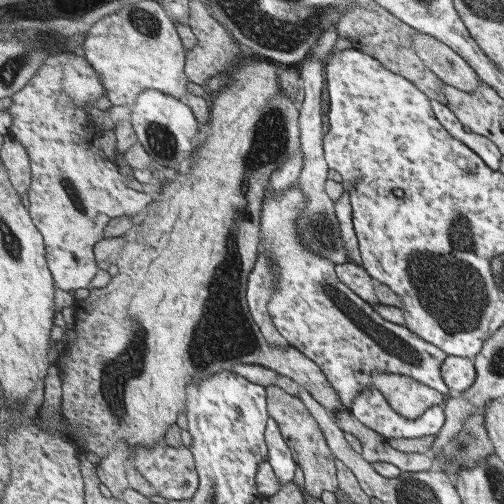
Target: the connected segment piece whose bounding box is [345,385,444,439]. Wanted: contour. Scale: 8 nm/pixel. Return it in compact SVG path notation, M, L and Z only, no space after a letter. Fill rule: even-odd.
M366 386L364 390L352 401L352 406L345 408L348 410L361 424L370 428L373 432L387 438L421 438L437 435L443 428L443 409L438 405L430 406L421 417L415 420L407 420L399 416L386 402L383 395L375 388L375 386Z

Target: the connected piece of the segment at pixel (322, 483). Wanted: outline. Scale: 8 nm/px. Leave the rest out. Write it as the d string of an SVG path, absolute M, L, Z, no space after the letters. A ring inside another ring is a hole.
M273 384L266 387L268 391L268 411L280 426L282 435L293 453L302 476L305 476L305 490L308 495L322 498L325 491L335 491L340 488L336 456L332 453L325 433L316 418L310 413L307 405L299 396L289 394L285 389Z

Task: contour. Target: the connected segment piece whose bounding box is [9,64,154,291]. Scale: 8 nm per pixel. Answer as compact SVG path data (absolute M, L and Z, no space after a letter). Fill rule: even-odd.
M45 64L35 77L12 97L9 110L13 115L14 123L9 133L27 148L32 162L31 187L29 187L28 200L32 219L44 234L46 244L46 258L52 270L58 288L62 290L90 289L91 280L99 272L96 261L96 245L106 236L106 228L113 219L133 215L138 216L146 210L152 202L153 196L133 190L125 184L117 164L113 162L89 162L89 152L79 152L77 148L91 148L97 130L91 124L87 110L77 106L70 94L64 91L63 64Z

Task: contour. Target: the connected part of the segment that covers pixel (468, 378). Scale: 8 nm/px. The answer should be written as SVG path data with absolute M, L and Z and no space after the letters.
M448 355L440 366L440 374L443 376L445 386L448 386L450 395L456 395L471 386L476 372L472 360Z

